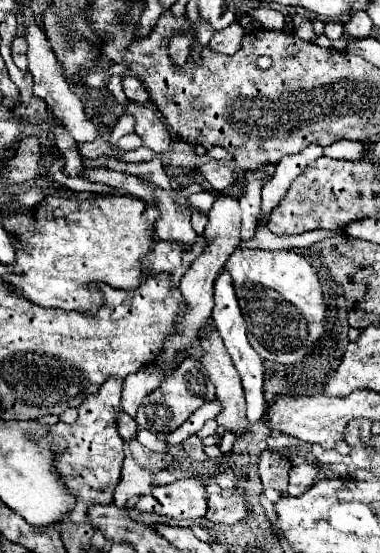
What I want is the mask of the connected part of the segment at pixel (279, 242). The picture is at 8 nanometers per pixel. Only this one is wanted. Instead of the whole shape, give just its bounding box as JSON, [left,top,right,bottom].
[242,227,336,249]

